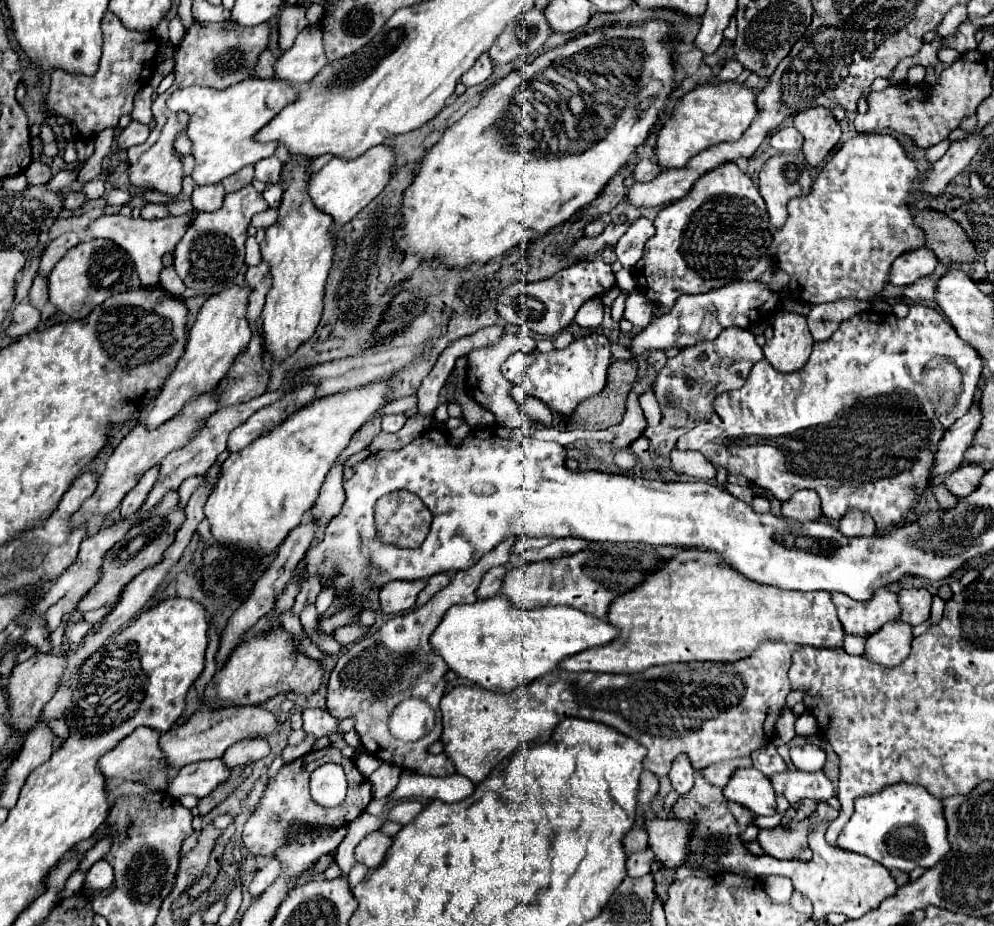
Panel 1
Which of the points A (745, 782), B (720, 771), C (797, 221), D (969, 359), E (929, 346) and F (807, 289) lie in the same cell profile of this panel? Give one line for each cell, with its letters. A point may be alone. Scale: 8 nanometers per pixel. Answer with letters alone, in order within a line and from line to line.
A
B
C F
D E

